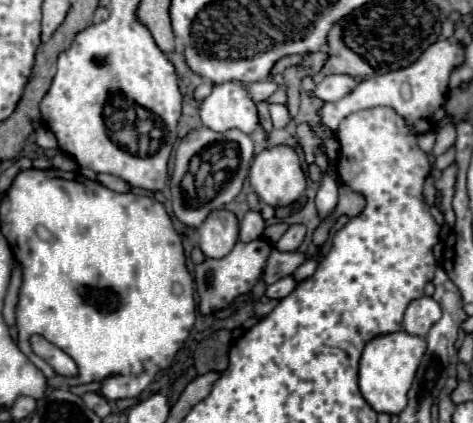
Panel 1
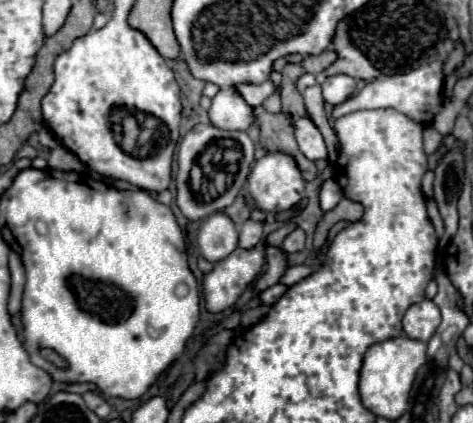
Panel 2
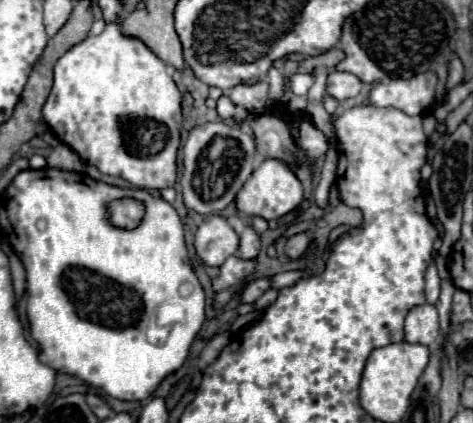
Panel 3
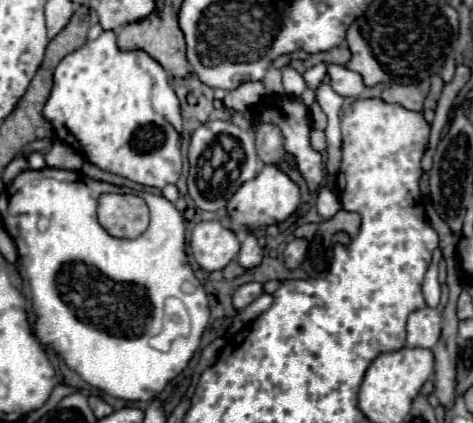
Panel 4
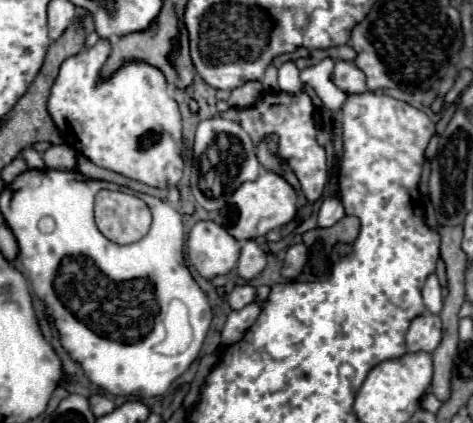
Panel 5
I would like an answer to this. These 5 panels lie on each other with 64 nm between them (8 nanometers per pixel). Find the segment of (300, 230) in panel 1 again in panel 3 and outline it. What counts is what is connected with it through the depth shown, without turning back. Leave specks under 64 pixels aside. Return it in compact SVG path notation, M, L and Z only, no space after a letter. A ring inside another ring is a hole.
M296 234L296 236L288 238L288 242L286 242L286 246L284 246L284 254L286 254L288 258L296 260L296 258L300 258L308 249L308 242L310 242L310 240L308 240L306 234Z

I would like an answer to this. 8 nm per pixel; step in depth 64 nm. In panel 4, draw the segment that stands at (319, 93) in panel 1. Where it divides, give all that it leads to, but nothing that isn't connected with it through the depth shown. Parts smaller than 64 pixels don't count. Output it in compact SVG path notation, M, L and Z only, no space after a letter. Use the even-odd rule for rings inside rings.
M330 64L328 68L330 74L330 84L332 88L340 94L340 96L350 96L350 98L358 98L364 92L364 80L358 72L346 68L344 64Z

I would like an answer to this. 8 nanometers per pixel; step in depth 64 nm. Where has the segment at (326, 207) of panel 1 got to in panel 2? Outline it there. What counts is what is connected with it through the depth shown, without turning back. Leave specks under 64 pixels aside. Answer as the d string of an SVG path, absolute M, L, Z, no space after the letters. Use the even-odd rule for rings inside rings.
M328 180L324 182L322 190L320 190L320 206L322 210L332 210L342 198L342 192L340 192L340 186L336 184L336 180Z

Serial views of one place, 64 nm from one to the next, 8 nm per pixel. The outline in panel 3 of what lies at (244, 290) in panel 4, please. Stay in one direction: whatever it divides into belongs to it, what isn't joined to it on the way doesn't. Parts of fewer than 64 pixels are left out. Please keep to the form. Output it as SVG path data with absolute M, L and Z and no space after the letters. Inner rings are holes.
M258 278L246 284L246 288L240 292L240 302L242 304L254 304L266 290L270 288L270 280L268 278Z

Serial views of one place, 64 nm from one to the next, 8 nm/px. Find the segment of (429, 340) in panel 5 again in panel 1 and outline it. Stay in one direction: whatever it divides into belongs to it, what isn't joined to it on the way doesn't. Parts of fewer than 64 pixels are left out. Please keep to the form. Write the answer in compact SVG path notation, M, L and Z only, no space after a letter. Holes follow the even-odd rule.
M428 296L418 298L418 300L412 300L412 304L406 308L402 328L408 334L424 338L430 332L430 328L440 320L440 316L442 316L442 310L436 304L436 300L428 298Z

